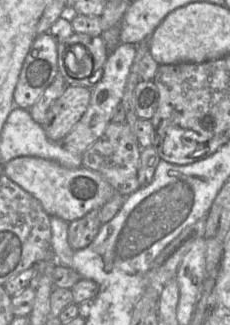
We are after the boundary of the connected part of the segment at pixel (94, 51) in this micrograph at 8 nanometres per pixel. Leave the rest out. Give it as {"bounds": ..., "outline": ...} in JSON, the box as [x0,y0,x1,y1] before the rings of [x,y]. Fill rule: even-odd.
{"bounds":[57,32,108,88],"outline":[[[74,32],[70,37],[64,41],[57,42],[57,62],[59,68],[59,75],[61,72],[66,72],[63,64],[63,50],[75,44],[81,44],[86,48],[92,61],[92,74],[85,79],[74,79],[72,85],[90,88],[95,85],[102,77],[104,64],[108,57],[104,40],[101,36],[91,36],[88,34]]]}

